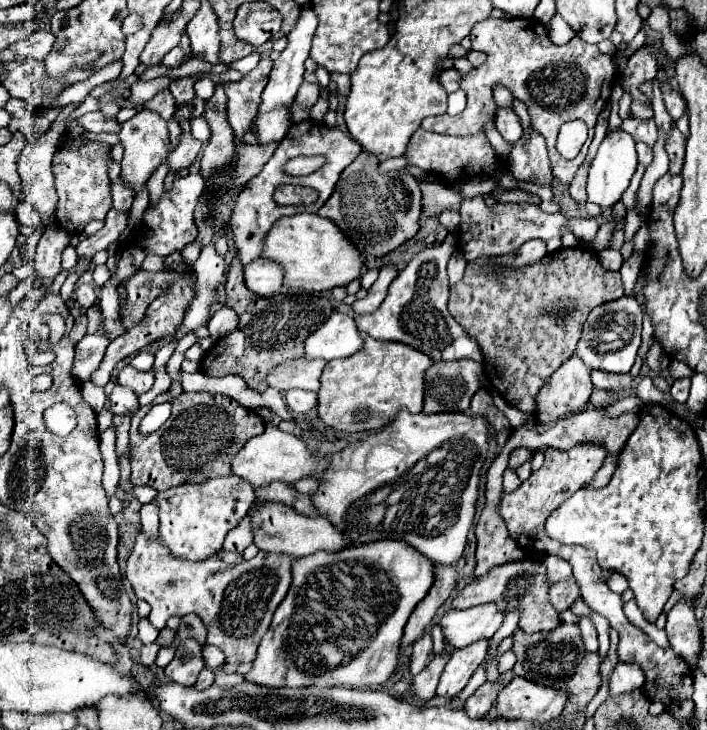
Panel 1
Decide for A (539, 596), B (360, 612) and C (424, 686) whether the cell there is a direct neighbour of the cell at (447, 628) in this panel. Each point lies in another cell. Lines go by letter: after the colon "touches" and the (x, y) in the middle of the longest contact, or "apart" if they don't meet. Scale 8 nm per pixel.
A: touches (480, 604)
B: apart
C: touches (450, 645)

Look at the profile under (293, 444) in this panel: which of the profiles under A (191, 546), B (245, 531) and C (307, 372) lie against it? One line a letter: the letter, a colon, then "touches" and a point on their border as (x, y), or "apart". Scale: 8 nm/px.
A: touches (243, 478)
B: apart
C: apart

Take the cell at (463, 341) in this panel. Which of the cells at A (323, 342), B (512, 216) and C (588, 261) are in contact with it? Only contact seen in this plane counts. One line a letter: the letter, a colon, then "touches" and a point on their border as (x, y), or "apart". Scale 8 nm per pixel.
A: touches (356, 325)
B: touches (457, 241)
C: touches (463, 327)

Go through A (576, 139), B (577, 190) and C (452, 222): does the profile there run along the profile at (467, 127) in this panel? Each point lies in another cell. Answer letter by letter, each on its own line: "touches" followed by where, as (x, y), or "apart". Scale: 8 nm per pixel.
A: touches (558, 134)
B: touches (575, 172)
C: apart

